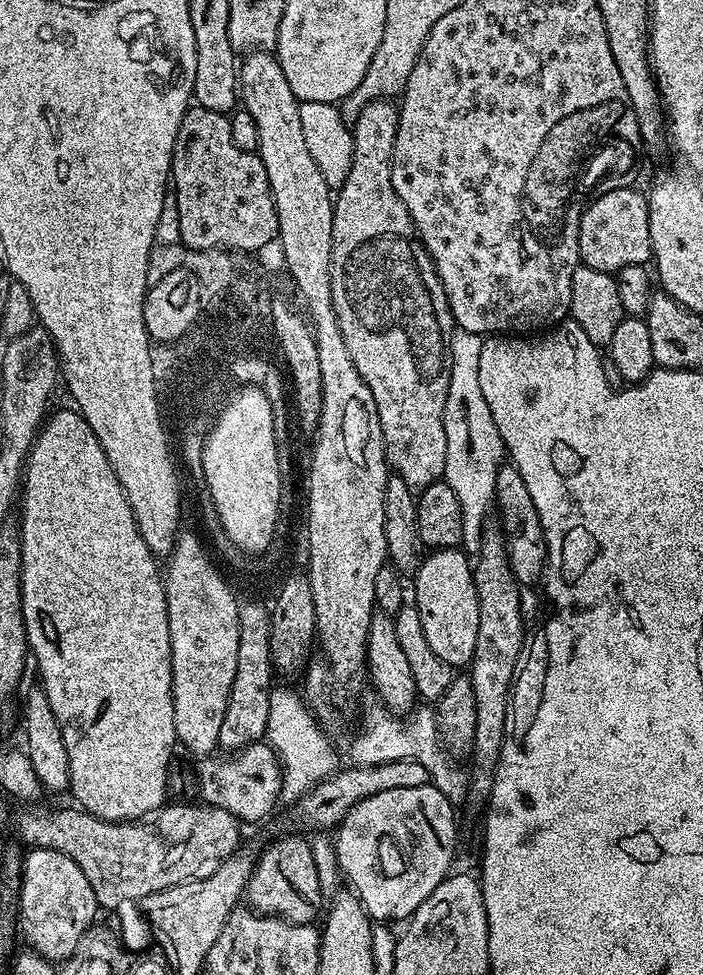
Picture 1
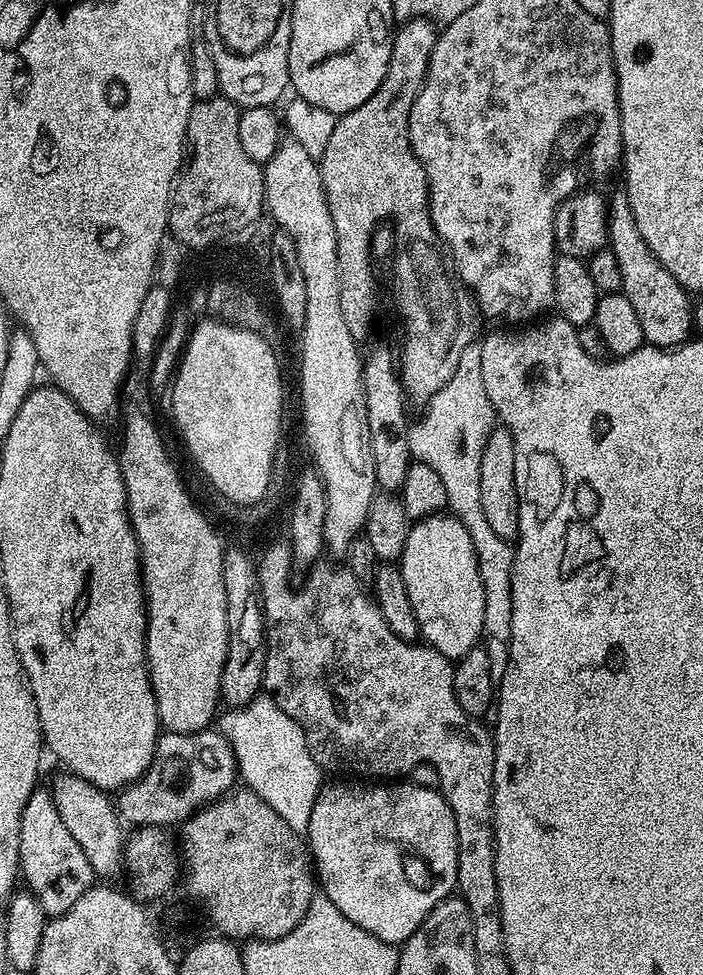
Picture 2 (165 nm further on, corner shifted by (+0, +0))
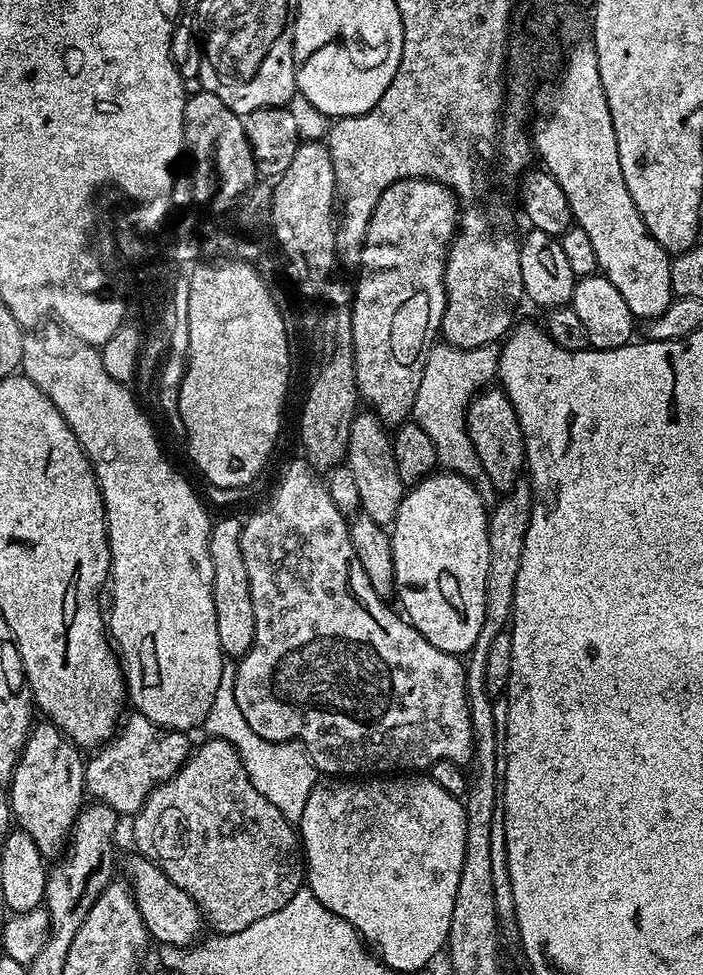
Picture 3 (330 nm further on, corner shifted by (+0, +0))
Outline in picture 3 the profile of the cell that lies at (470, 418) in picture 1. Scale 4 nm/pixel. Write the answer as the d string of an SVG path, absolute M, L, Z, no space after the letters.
M437 343L428 355L422 383L418 386L418 398L414 398L411 414L411 419L422 426L426 434L430 434L430 442L434 442L436 447L437 465L472 481L486 502L493 499L494 489L490 478L482 470L475 446L470 442L468 403L477 392L485 391L497 379L499 371L499 347L487 344L477 348L454 348L451 344Z

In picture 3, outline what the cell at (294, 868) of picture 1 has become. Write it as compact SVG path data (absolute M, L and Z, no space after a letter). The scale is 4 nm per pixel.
M208 738L205 741L205 744L197 752L195 749L189 755L188 761L180 767L176 776L157 784L152 789L146 802L131 821L131 824L133 823L132 836L136 839L135 851L158 865L166 874L166 878L170 878L170 882L174 882L174 886L186 890L186 894L190 894L190 898L194 898L194 902L203 912L205 921L209 925L213 924L216 927L213 929L217 933L229 936L238 930L246 930L246 926L250 926L250 922L258 922L258 918L266 918L266 914L274 914L274 910L282 910L282 906L286 906L286 902L290 902L290 898L294 898L294 894L301 891L302 885L305 883L306 861L297 829L290 822L286 822L286 818L282 818L281 812L271 802L266 802L266 798L262 798L262 794L258 794L258 790L254 790L254 782L250 782L250 778L246 774L246 766L242 766L242 758L238 754L238 750L234 750L234 746L230 746L230 742L225 740Z

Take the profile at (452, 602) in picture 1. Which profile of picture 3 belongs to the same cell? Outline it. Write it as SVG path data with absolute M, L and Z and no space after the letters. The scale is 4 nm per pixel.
M440 470L405 491L396 520L390 525L399 607L408 623L423 634L426 642L438 646L443 652L467 654L472 651L474 642L478 642L486 614L486 578L490 570L489 515L486 501L472 481L456 472Z

